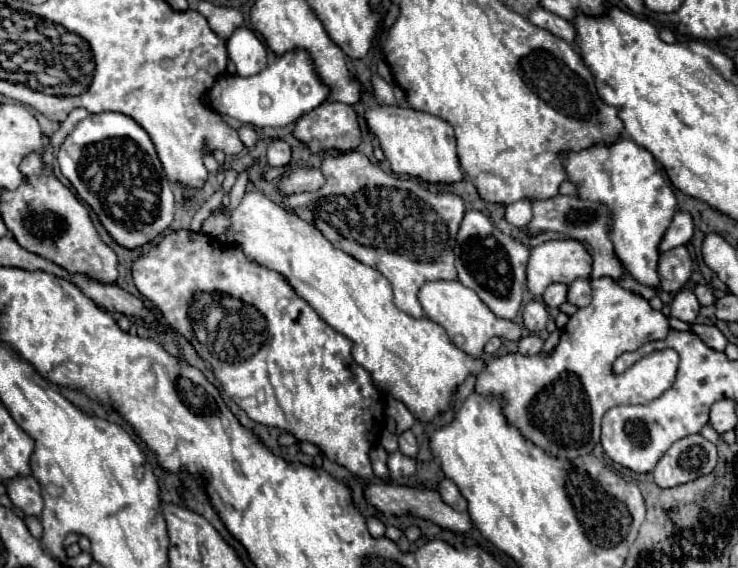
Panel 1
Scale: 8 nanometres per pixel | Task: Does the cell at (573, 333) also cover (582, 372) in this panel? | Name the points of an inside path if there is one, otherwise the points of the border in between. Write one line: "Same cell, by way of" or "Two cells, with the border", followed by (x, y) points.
Same cell, by way of (579, 353)

